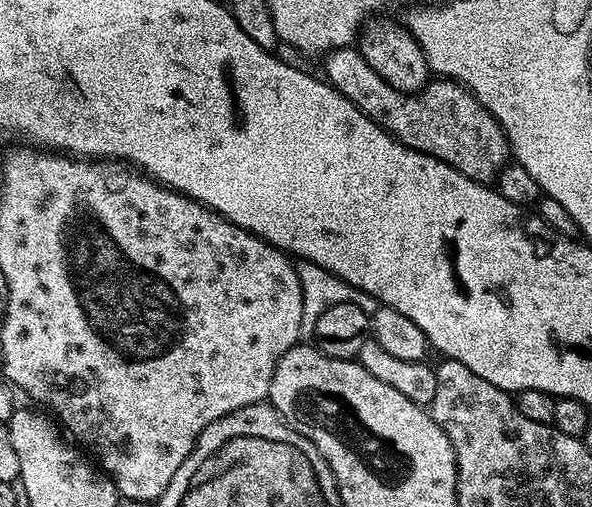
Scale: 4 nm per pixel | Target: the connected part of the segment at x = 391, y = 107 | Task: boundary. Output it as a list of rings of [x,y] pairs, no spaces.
[[[341,46],[338,50],[330,50],[324,55],[323,62],[324,81],[334,86],[343,96],[347,96],[347,100],[351,100],[351,104],[355,104],[359,112],[366,114],[375,124],[385,127],[394,138],[398,138],[403,145],[410,146],[412,150],[435,156],[451,168],[463,172],[463,176],[486,184],[492,183],[499,171],[510,161],[509,141],[503,128],[491,116],[491,112],[487,112],[487,108],[483,108],[483,104],[479,104],[476,96],[461,83],[438,77],[426,82],[422,90],[405,94],[401,90],[391,88],[391,84],[387,84],[387,80],[383,80],[383,76],[379,76],[379,72],[371,68],[371,64],[367,64],[360,49],[353,46]]]

